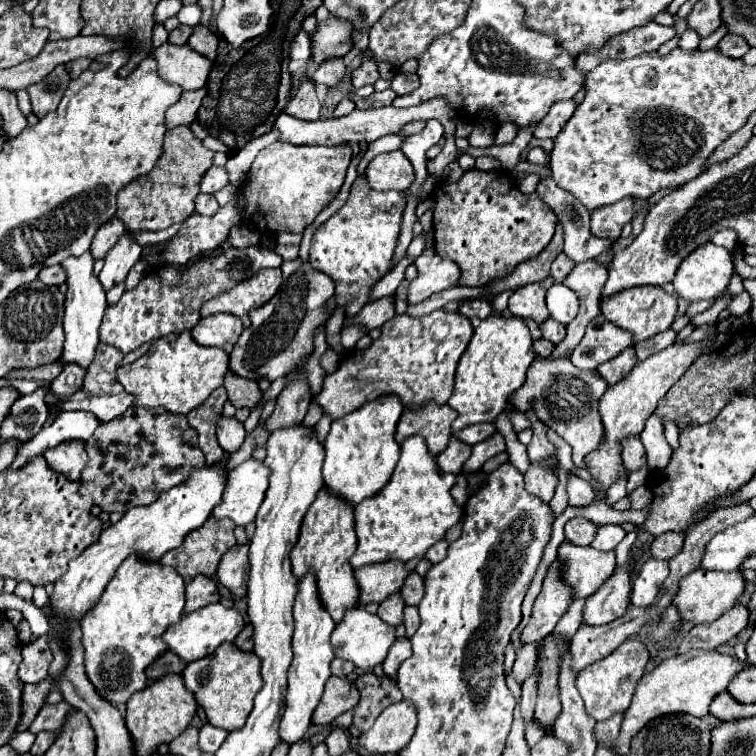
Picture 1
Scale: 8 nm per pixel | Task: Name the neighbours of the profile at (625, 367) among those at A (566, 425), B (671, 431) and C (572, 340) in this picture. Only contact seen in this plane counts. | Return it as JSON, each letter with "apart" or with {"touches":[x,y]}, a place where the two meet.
{"A":{"touches":[601,377]},"B":"apart","C":"apart"}

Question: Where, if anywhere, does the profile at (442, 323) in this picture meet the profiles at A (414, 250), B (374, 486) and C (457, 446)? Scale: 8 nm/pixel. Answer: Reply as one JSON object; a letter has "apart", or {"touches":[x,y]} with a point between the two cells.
{"A":"apart","B":{"touches":[372,400]},"C":"apart"}

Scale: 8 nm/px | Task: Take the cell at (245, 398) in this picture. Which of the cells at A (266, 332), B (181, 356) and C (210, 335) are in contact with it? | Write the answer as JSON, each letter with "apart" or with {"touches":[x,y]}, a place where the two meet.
{"A":{"touches":[242,376]},"B":{"touches":[224,377]},"C":"apart"}

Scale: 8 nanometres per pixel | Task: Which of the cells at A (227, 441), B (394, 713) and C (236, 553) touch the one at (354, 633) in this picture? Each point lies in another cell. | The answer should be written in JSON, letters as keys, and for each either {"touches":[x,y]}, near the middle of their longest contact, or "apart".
{"A":"apart","B":"apart","C":"apart"}

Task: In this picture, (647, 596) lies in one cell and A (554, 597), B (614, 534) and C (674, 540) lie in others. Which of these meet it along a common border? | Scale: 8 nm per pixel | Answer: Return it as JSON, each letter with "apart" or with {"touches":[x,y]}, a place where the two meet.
{"A":"apart","B":"apart","C":{"touches":[660,558]}}

